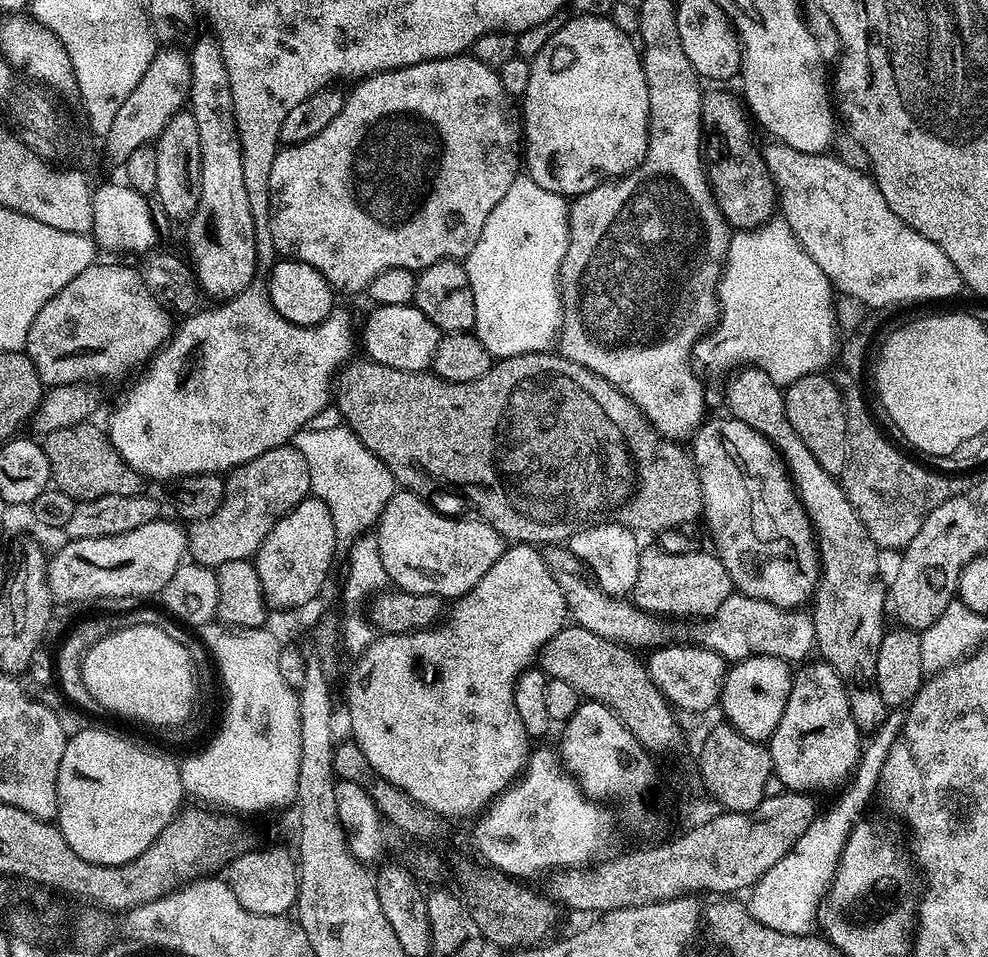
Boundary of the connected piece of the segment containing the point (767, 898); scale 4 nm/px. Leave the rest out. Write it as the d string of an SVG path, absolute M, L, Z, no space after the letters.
M889 709L886 718L871 733L870 742L865 743L849 779L851 782L848 790L844 791L830 808L817 813L814 821L794 843L791 850L753 885L749 893L751 896L748 909L754 920L766 925L768 929L791 936L807 936L813 933L817 908L822 897L828 892L828 884L836 872L845 842L852 832L853 825L863 817L864 808L878 790L882 768L897 738L903 733L906 717L905 709Z

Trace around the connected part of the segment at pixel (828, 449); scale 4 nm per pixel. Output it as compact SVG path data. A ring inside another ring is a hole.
M812 372L808 376L798 378L783 389L786 418L790 418L790 426L798 430L798 438L806 442L810 454L818 461L818 466L831 476L839 477L848 461L848 435L846 434L846 410L844 399L831 375Z

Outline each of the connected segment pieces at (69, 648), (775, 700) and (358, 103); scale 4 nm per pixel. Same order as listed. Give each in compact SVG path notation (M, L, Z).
M159 607L156 608L132 608L129 612L108 612L105 616L92 616L89 620L84 620L81 624L74 625L72 633L61 642L60 649L56 652L56 676L60 679L58 688L81 713L99 713L101 707L99 702L90 694L90 690L86 690L84 679L80 673L80 662L83 660L85 653L88 652L88 647L90 647L90 645L101 640L103 636L108 636L112 632L117 632L120 628L129 628L130 626L138 626L139 624L163 628L166 630L166 634L170 634L170 638L174 638L174 642L182 642L182 646L188 648L190 658L197 669L204 668L207 664L210 664L209 649L205 647L205 645L203 648L198 641L192 640L191 634L188 633L191 631L189 631L185 625L172 619L167 611L161 610Z
M751 656L735 661L727 669L718 703L719 710L724 711L723 719L746 738L761 742L771 740L782 718L782 710L786 710L793 675L789 661L782 658Z
M461 54L459 56L446 56L441 60L427 60L421 64L411 64L405 68L391 68L388 72L378 72L375 76L366 76L359 81L360 84L351 93L345 95L344 105L338 114L338 118L334 118L334 122L330 122L330 126L326 126L326 130L322 130L318 134L314 134L314 138L310 138L301 144L289 144L281 147L274 158L274 166L270 169L270 202L272 203L272 217L270 218L270 234L274 234L274 246L277 253L281 257L289 260L301 260L310 266L314 266L314 270L318 270L326 278L326 282L337 293L340 292L360 292L363 293L367 289L370 282L374 282L378 278L378 274L382 274L391 268L405 268L414 273L419 273L421 268L430 268L443 260L463 261L469 254L470 250L474 250L474 246L478 242L478 238L482 234L482 230L486 226L486 218L490 218L490 210L494 210L494 206L498 206L498 202L502 202L506 190L510 190L510 186L516 181L517 176L522 172L522 116L514 105L513 97L506 94L506 90L500 81L500 73L495 68L486 66L475 56L471 54Z

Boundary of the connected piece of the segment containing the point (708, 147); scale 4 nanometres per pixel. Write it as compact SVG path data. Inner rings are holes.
M705 91L700 98L700 131L702 133L702 155L704 173L708 176L708 185L714 196L718 210L732 230L749 230L762 227L773 219L778 208L776 184L766 170L763 157L758 148L752 146L751 130L748 129L749 117L739 95L731 96L728 92Z

